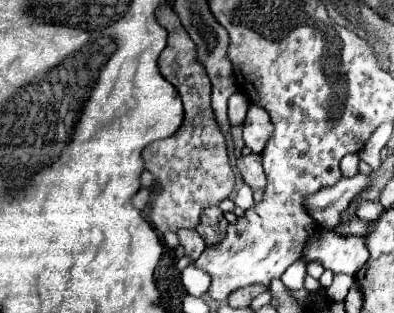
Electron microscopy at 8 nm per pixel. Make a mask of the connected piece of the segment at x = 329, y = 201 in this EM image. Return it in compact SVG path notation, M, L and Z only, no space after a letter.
M356 174L354 178L342 178L338 184L330 188L318 190L314 196L306 198L306 208L314 220L326 230L334 230L338 226L338 216L350 206L350 202L372 184L372 174Z

